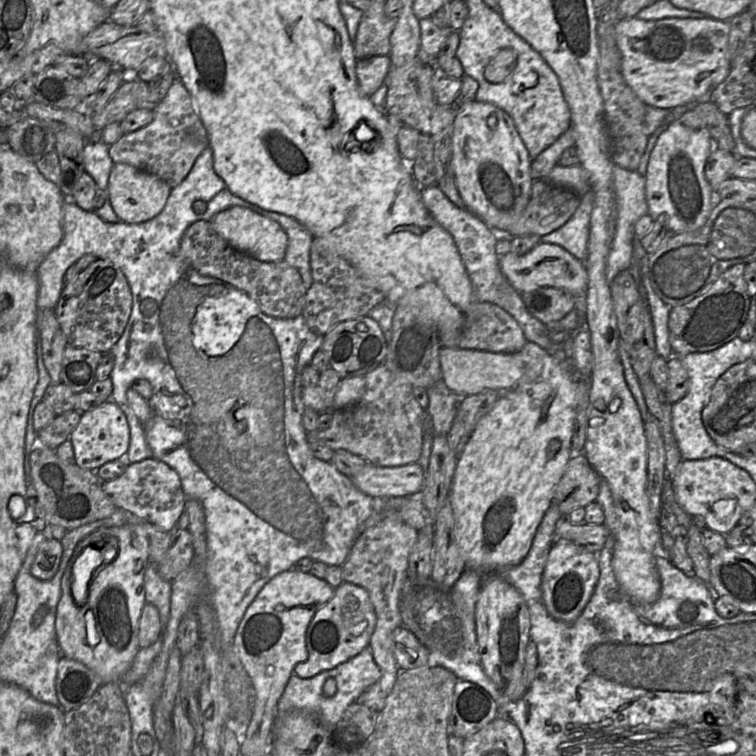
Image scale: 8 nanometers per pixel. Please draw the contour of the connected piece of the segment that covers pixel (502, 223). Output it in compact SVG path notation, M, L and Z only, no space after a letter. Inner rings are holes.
M476 99L456 105L452 135L451 167L466 209L479 217L496 235L509 237L508 229L521 216L527 206L534 180L531 177L531 158L513 119L500 107Z

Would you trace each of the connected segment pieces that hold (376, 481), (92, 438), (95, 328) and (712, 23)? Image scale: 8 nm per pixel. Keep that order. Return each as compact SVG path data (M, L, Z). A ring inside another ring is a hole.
M370 463L351 478L365 494L379 500L421 494L426 472L419 463L381 467Z
M109 400L83 412L69 440L74 449L74 462L83 469L96 471L107 462L126 457L130 444L130 428L124 412L115 402Z
M97 259L80 272L72 283L64 286L55 312L68 346L107 354L121 338L129 320L131 309L132 294L125 275L112 262Z
M709 17L641 20L621 19L616 25L616 42L621 53L621 72L627 85L646 105L670 110L706 99L710 91L726 79L731 63L728 53L729 22Z

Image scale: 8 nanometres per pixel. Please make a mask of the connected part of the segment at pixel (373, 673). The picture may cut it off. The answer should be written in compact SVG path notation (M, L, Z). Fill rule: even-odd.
M366 647L348 661L311 678L300 678L293 674L278 702L279 712L308 714L333 736L337 723L341 720L346 709L380 676L381 670L374 661L372 651L369 647ZM329 679L336 681L336 692L331 696L326 696L324 694L324 685Z

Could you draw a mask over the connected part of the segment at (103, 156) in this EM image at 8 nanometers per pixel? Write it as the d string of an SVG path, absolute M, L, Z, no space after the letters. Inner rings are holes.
M98 140L87 141L83 149L83 164L84 172L95 180L98 189L107 191L109 175L114 166L108 145Z

